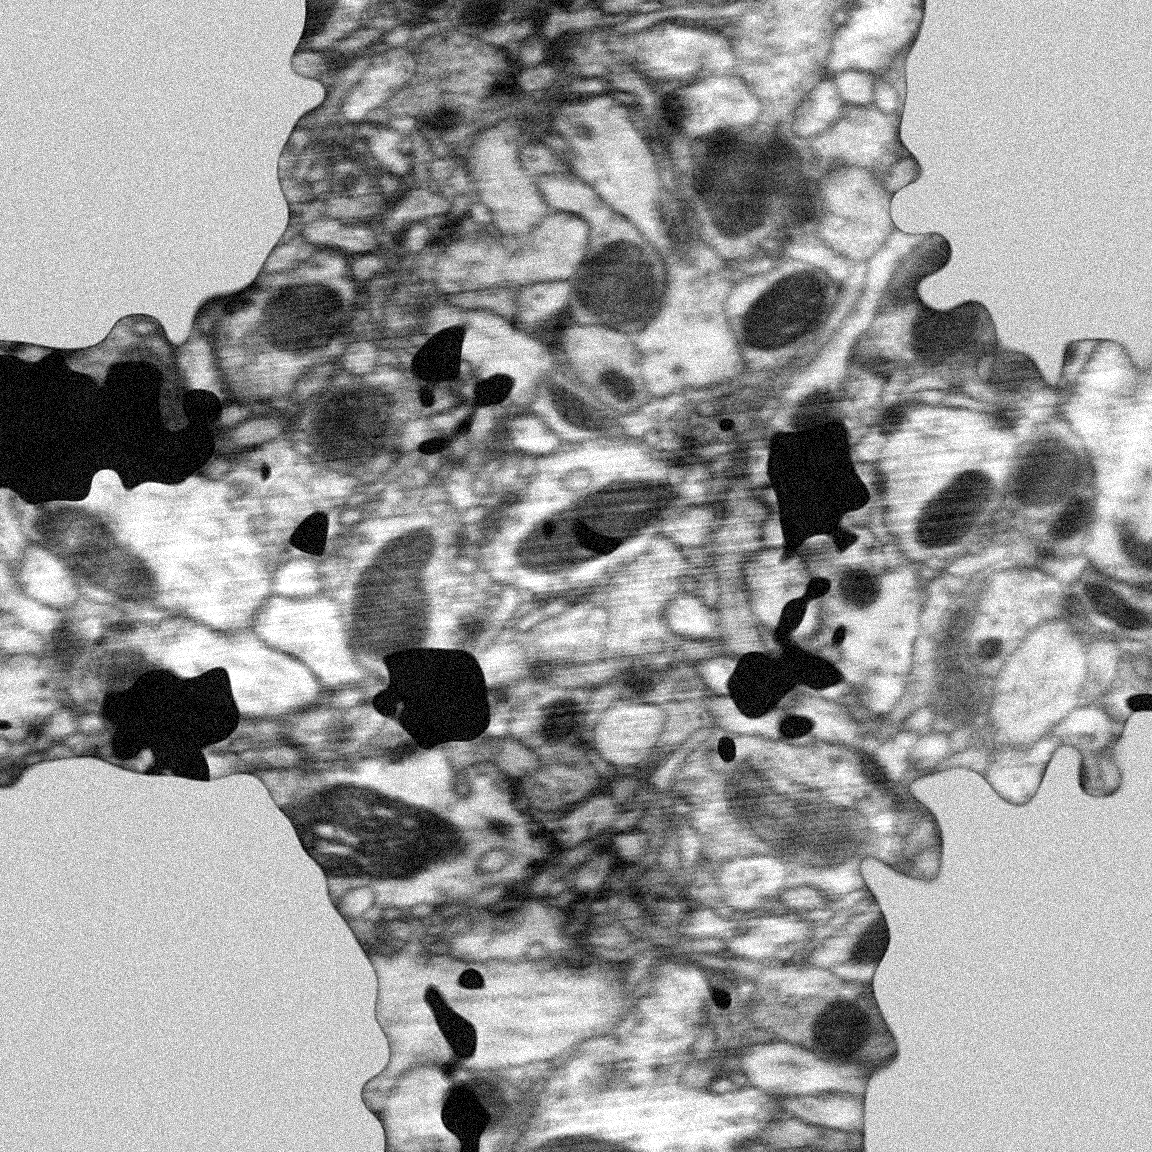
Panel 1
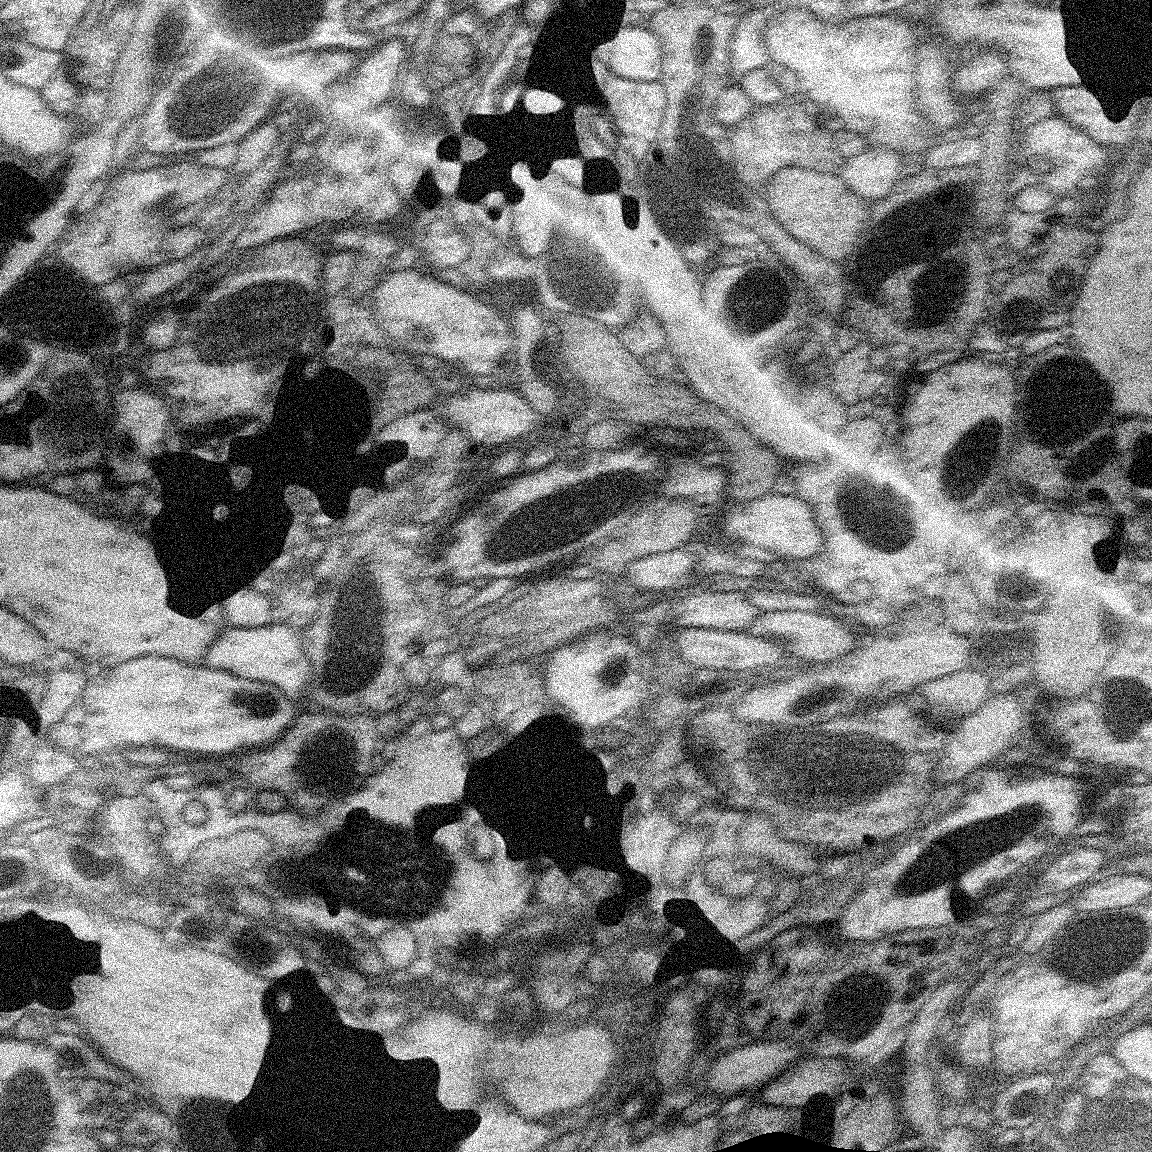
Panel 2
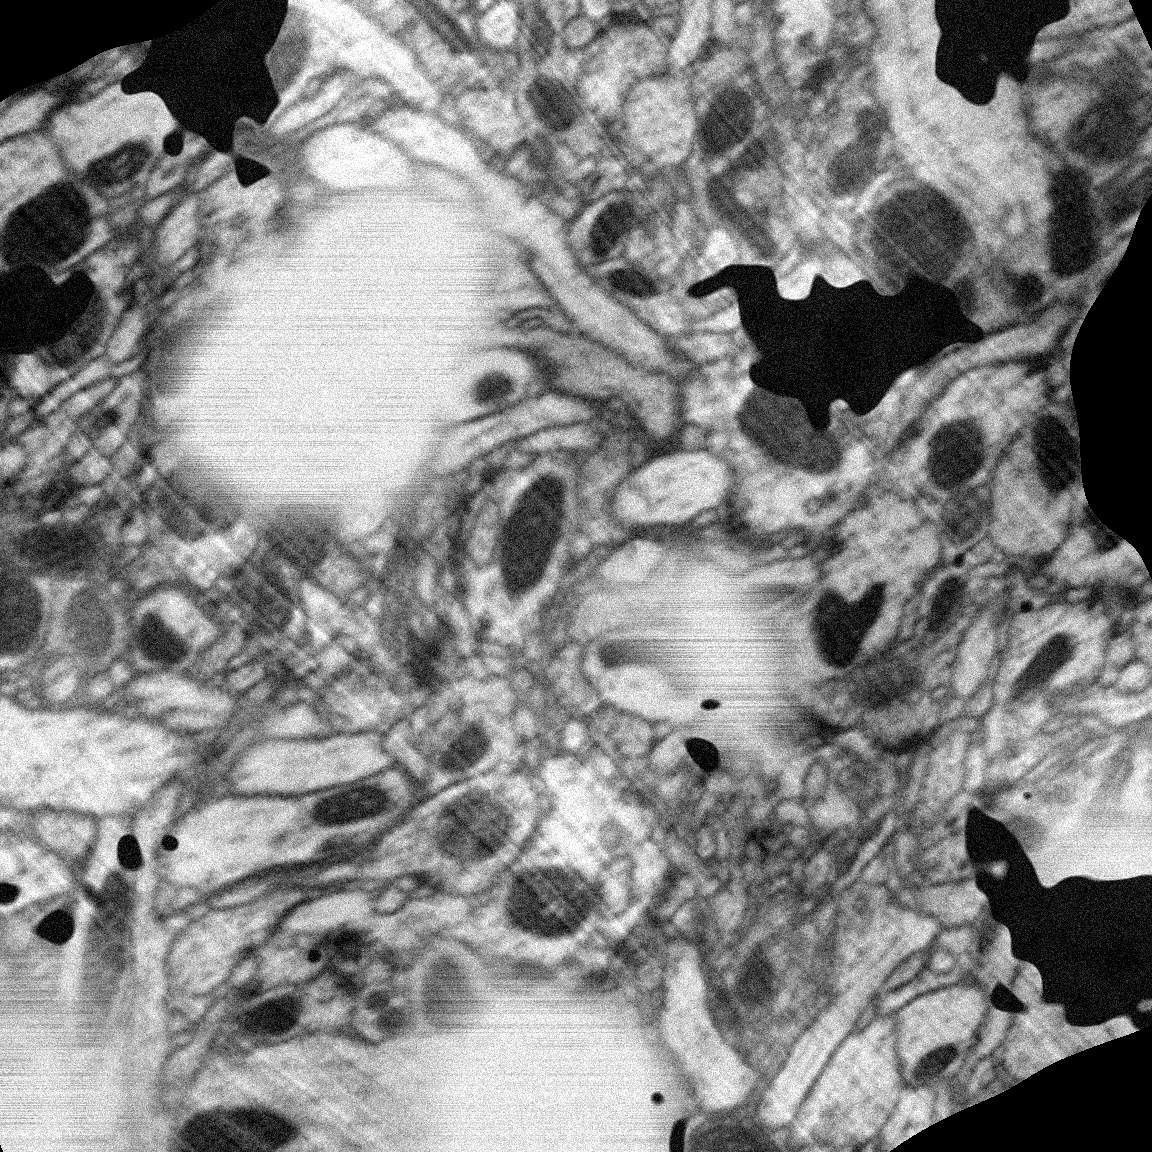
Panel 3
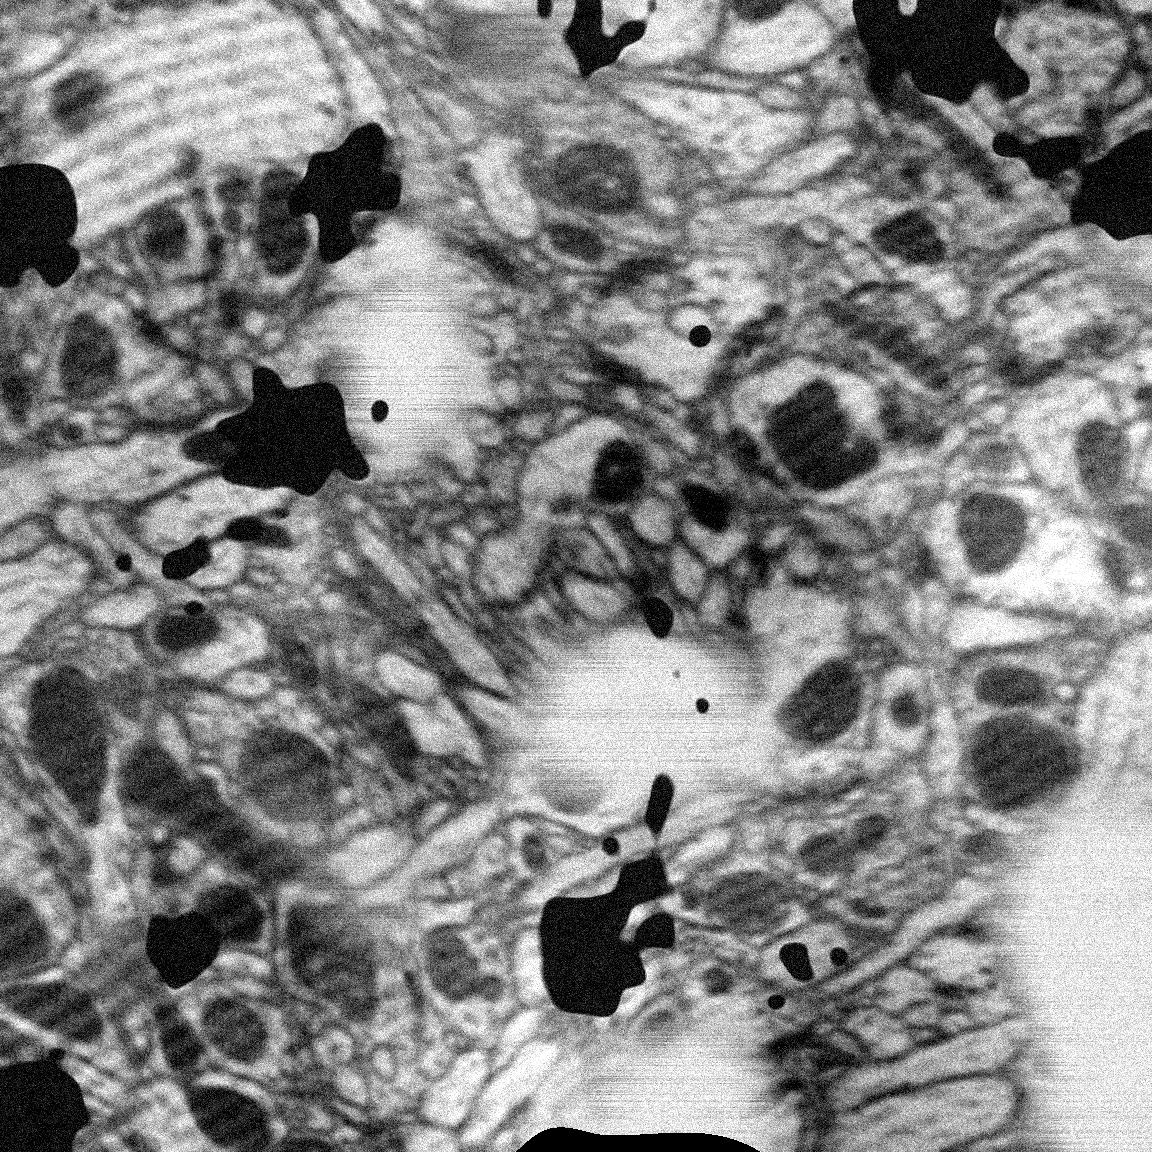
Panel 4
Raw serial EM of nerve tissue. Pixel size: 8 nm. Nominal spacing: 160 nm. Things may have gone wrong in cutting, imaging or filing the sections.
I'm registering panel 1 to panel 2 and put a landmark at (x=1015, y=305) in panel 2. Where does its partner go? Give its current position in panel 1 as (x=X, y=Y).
(x=1021, y=364)

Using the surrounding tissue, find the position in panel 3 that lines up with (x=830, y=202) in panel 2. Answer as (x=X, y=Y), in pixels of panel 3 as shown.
(x=660, y=104)

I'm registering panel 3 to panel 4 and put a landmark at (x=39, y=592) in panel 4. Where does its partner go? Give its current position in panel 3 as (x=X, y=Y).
(x=54, y=748)

